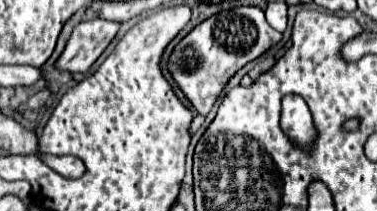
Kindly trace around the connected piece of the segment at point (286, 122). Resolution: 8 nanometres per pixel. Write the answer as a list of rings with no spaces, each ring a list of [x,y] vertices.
[[[285,96],[283,98],[281,126],[283,126],[285,134],[303,148],[309,148],[317,136],[313,120],[311,120],[311,112],[301,96]]]

